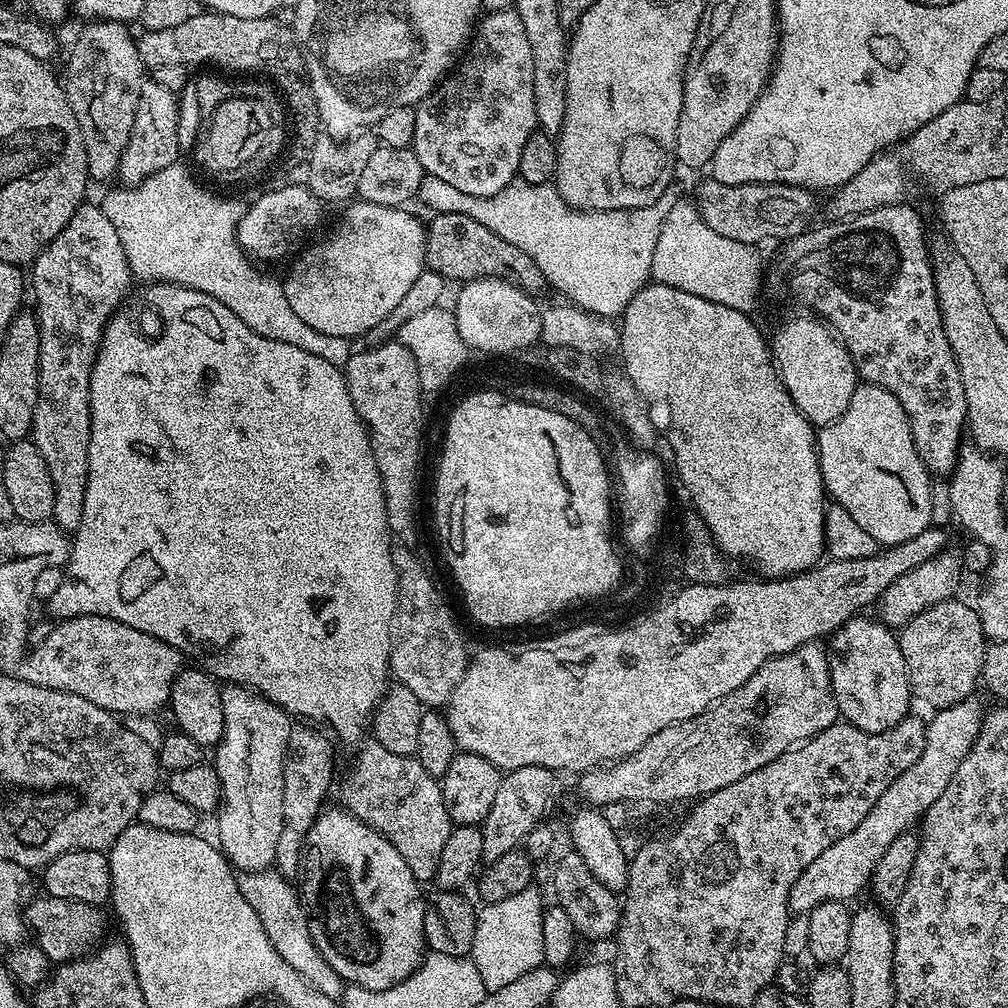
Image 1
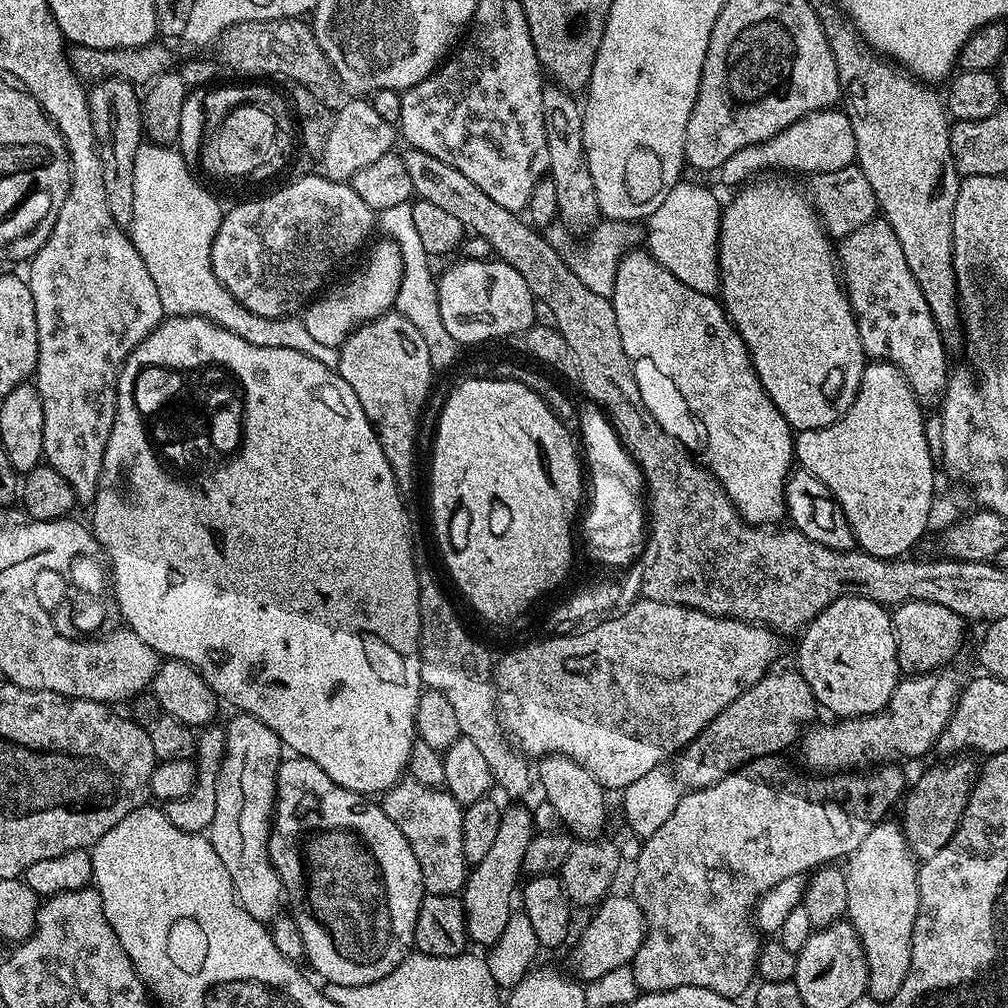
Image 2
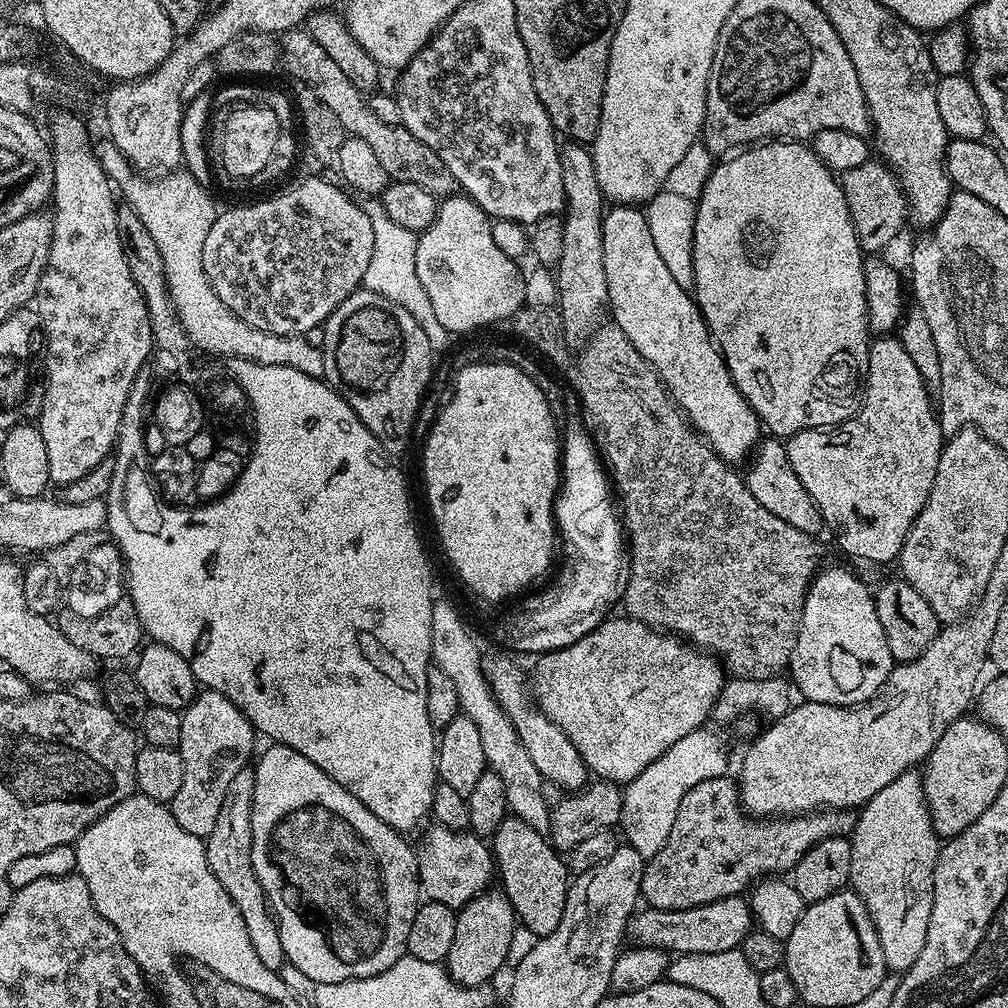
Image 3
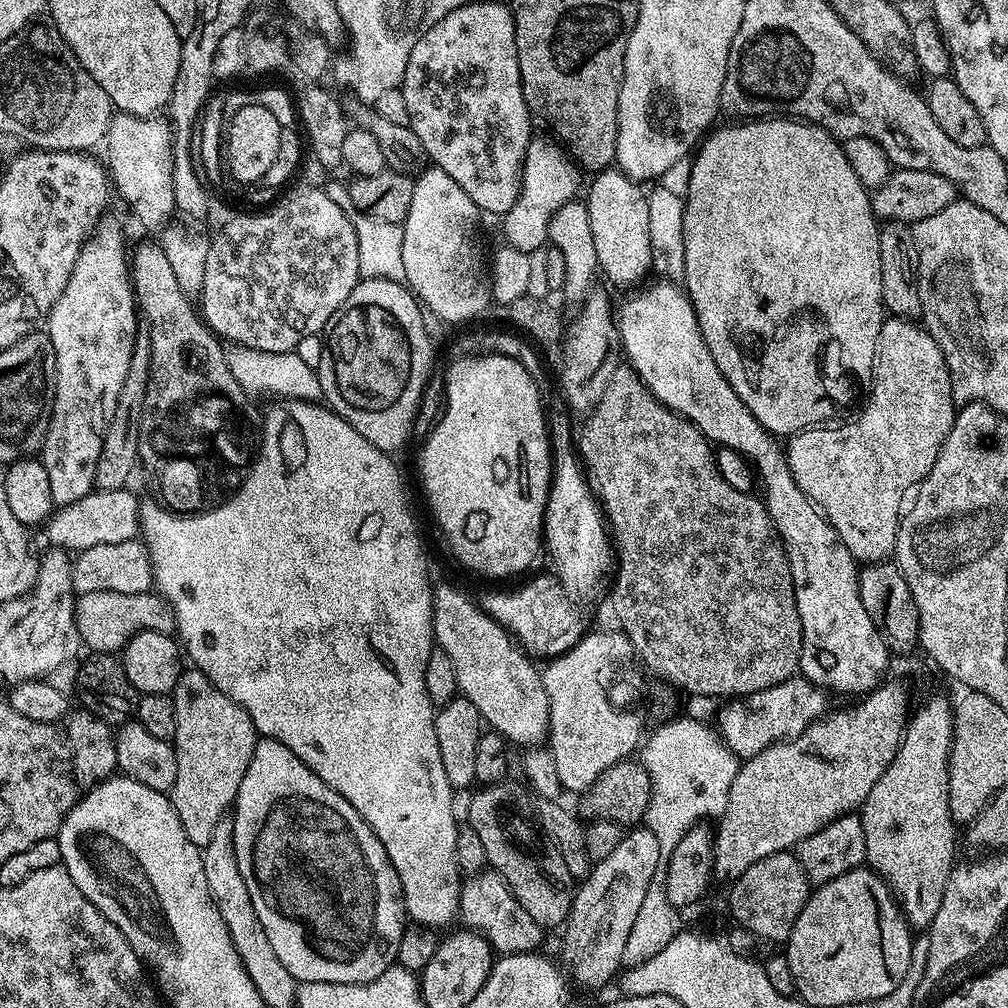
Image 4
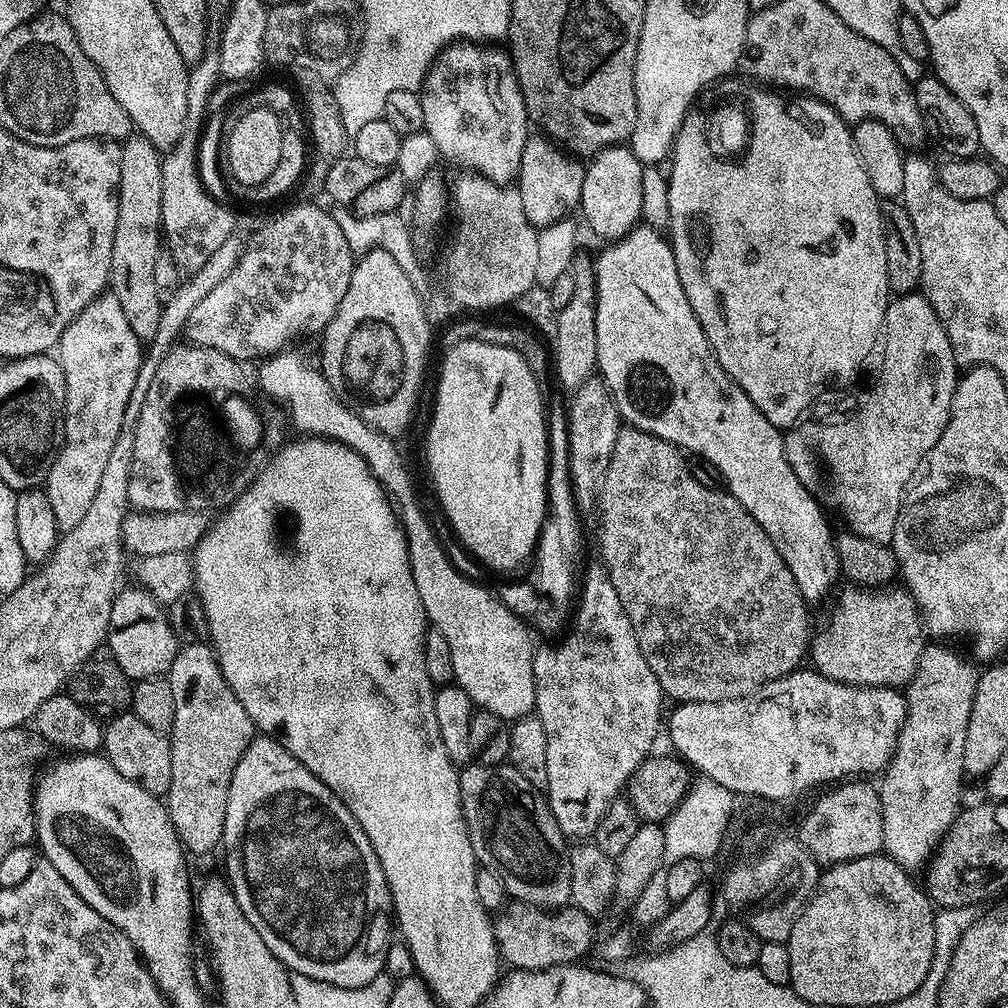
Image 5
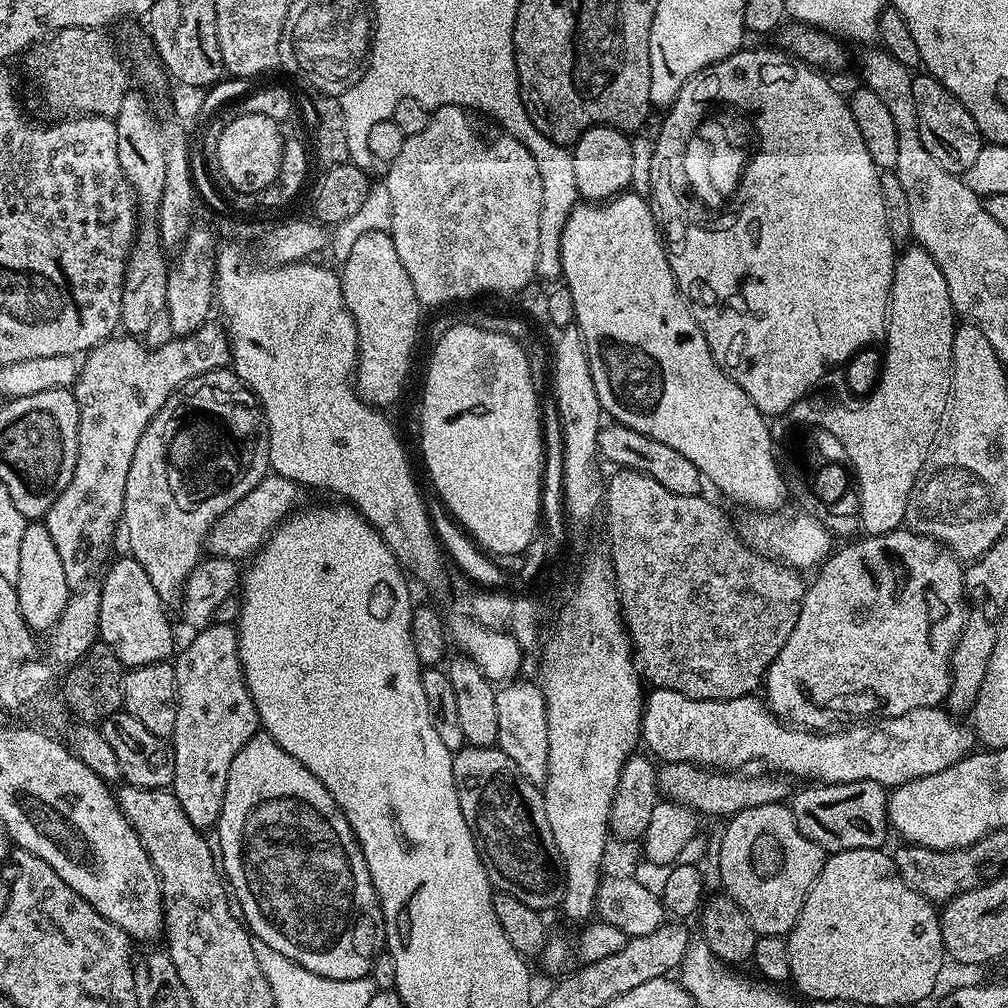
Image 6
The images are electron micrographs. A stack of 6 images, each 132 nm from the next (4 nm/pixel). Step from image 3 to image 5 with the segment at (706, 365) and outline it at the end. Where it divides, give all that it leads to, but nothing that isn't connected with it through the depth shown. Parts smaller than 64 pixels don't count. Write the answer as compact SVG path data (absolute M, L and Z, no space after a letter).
M631 147L603 148L587 161L579 211L584 211L592 232L604 242L618 242L642 220L642 174L645 165Z

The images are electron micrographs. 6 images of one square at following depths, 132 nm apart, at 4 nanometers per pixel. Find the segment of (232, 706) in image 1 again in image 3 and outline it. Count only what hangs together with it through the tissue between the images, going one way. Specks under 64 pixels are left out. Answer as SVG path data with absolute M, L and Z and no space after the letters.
M251 767L238 770L234 774L234 782L226 790L226 798L222 801L222 811L218 814L218 823L206 838L210 870L214 870L214 878L222 882L222 888L238 906L242 914L242 922L246 922L246 934L250 934L250 946L254 946L254 954L270 970L280 972L285 967L282 938L278 934L276 918L268 903L268 897L258 882L258 874L254 874L254 866L250 858L252 831L250 830L250 814L254 802L254 771Z

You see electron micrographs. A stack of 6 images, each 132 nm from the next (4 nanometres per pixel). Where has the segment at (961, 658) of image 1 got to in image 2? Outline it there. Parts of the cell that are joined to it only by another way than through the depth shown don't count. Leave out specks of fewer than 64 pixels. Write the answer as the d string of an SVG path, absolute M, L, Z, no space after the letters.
M921 600L895 605L890 615L901 673L908 676L921 676L923 672L934 672L953 663L952 655L955 654L966 627L963 616L954 614L954 610L946 606Z

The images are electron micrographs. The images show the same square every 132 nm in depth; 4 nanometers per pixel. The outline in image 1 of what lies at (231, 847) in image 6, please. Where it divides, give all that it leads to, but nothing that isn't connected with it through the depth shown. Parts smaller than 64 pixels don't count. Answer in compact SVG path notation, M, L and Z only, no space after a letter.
M328 806L321 811L320 816L314 822L314 826L308 831L308 837L304 839L305 850L302 857L304 881L298 884L298 891L304 901L304 910L308 913L308 925L310 926L312 941L314 946L318 946L322 958L326 958L326 962L330 962L330 966L334 966L334 970L338 970L338 974L348 984L357 984L366 990L386 990L390 986L410 978L410 974L416 972L425 958L424 901L426 896L423 891L420 893L421 881L416 880L410 866L406 866L406 858L402 858L402 854L398 854L398 850L394 850L394 846L390 846L386 837L378 834L378 830L366 826L366 822L354 818L354 814L344 811L343 807L335 807Z

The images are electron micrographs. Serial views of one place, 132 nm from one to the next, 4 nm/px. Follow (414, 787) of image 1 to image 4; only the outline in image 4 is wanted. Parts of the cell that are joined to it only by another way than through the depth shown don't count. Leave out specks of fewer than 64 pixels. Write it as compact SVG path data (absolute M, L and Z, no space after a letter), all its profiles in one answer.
M485 870L477 876L467 877L460 885L460 910L459 919L464 919L465 929L479 932L485 936L497 953L505 956L513 956L519 952L535 952L541 946L545 929L540 927L526 910L514 898L514 894L508 889L508 883L497 872Z

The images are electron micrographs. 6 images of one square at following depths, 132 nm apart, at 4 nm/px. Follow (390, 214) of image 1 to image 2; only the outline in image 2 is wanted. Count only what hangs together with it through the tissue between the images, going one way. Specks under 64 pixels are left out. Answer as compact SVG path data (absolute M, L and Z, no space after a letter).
M382 240L370 252L364 268L352 275L345 284L321 291L303 309L302 319L308 333L322 346L339 348L346 337L367 320L383 316L395 305L398 286L401 285L403 261L397 245L391 240Z

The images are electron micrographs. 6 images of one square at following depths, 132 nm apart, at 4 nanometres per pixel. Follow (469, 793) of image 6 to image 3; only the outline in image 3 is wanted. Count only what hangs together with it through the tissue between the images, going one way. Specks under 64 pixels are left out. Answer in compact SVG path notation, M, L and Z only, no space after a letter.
M511 814L504 817L504 821L490 838L490 847L495 867L498 869L498 880L504 883L502 891L511 902L512 909L516 911L517 921L531 930L538 938L546 934L554 934L558 922L562 922L562 910L566 910L566 898L568 897L570 869L565 857L552 847L545 833L534 830L534 826L526 826L522 818Z

